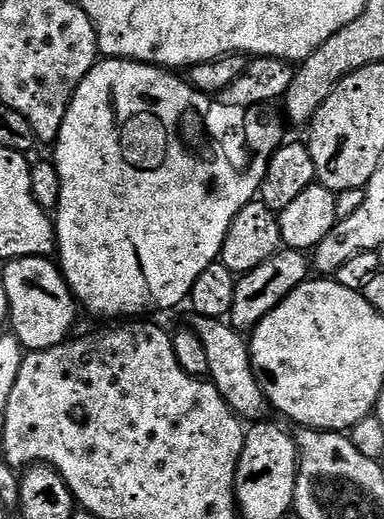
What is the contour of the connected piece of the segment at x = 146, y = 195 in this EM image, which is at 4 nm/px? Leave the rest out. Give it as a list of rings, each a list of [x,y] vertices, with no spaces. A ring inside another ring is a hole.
[[[103,59],[93,66],[85,75],[83,82],[77,87],[77,91],[73,95],[73,99],[69,103],[69,111],[65,111],[65,123],[61,123],[61,131],[59,138],[53,143],[53,160],[57,167],[57,175],[61,179],[61,199],[59,200],[58,209],[54,210],[53,220],[55,223],[55,239],[57,242],[57,264],[63,271],[63,278],[67,280],[67,286],[71,292],[75,294],[75,300],[80,306],[83,305],[91,313],[96,313],[99,317],[115,317],[111,319],[135,319],[140,315],[155,315],[158,309],[175,309],[179,304],[186,302],[193,291],[193,283],[197,283],[197,275],[201,275],[201,271],[205,271],[205,267],[209,267],[214,261],[220,260],[223,244],[225,243],[225,235],[229,231],[229,227],[233,223],[233,219],[237,215],[237,211],[241,211],[241,207],[245,207],[249,202],[256,200],[259,196],[259,188],[265,179],[265,171],[269,167],[269,159],[284,144],[283,125],[285,121],[282,116],[279,117],[274,113],[271,107],[256,107],[253,109],[242,109],[241,107],[229,107],[222,105],[217,99],[212,99],[208,94],[197,91],[182,76],[176,75],[174,72],[168,71],[158,65],[146,65],[143,61],[121,61],[118,59]]]

